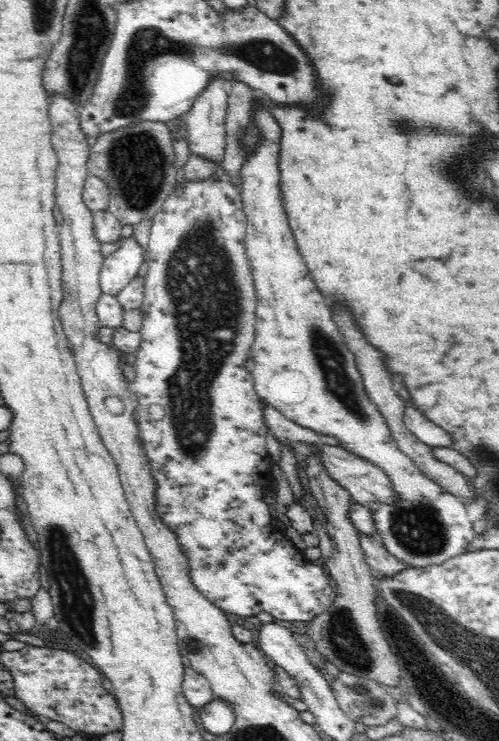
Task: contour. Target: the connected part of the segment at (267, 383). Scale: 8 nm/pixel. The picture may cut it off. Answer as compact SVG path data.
M256 92L250 114L251 123L262 130L264 142L258 152L252 150L250 155L246 155L245 163L240 168L242 182L239 187L243 211L246 213L243 242L246 245L246 256L255 290L254 342L250 344L251 359L254 361L254 371L250 376L254 380L255 392L262 402L279 410L290 421L322 435L335 437L338 439L337 446L348 448L354 456L371 462L389 476L394 490L398 493L398 500L394 500L394 504L374 505L372 511L381 543L397 560L412 568L426 568L442 564L464 552L472 552L468 544L474 540L474 524L466 513L466 506L460 502L460 497L445 492L438 483L426 477L414 466L410 457L398 449L382 413L378 412L368 397L361 374L357 370L357 361L334 323L328 300L318 290L313 275L298 251L281 195L278 170L280 126L263 107L266 103L264 98L267 97Z

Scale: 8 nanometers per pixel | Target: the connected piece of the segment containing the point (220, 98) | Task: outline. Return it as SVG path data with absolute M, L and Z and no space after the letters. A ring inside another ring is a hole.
M212 78L208 86L204 88L204 92L198 94L190 110L183 115L186 122L185 140L189 145L189 150L198 157L214 161L217 166L222 165L224 150L226 150L226 110L228 110L228 94L224 90L224 80L223 78Z

